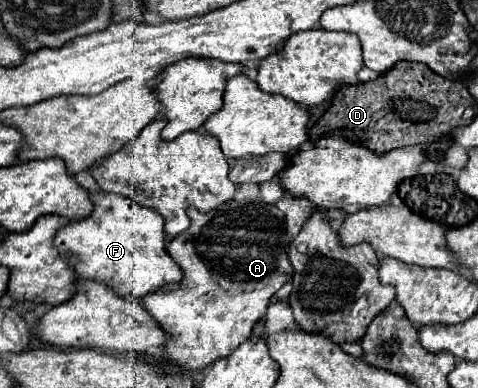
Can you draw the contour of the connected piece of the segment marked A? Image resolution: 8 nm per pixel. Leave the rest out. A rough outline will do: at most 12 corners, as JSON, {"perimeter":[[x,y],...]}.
{"perimeter":[[228,200],[166,246],[142,306],[196,372],[248,340],[292,278],[284,216]]}

